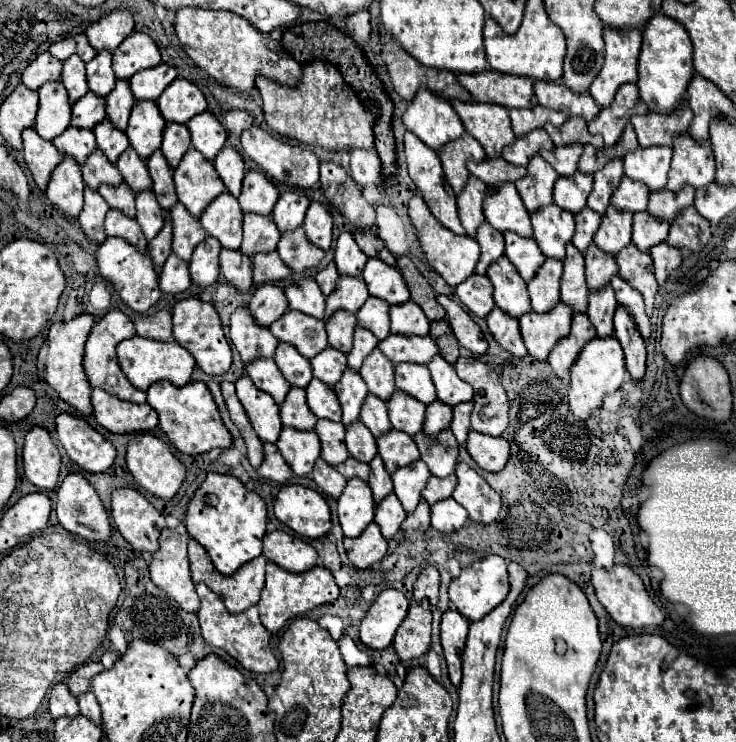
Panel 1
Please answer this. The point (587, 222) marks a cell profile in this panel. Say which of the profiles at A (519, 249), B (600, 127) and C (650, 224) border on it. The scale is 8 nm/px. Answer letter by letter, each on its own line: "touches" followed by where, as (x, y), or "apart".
A: apart
B: apart
C: apart

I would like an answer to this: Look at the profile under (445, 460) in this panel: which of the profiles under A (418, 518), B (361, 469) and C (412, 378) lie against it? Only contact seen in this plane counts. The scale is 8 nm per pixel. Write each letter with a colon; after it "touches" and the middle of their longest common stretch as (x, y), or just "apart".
A: apart
B: apart
C: apart

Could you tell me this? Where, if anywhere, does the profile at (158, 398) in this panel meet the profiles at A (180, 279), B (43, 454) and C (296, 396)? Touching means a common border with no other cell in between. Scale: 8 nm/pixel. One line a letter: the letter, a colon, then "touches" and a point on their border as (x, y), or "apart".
A: apart
B: apart
C: apart

